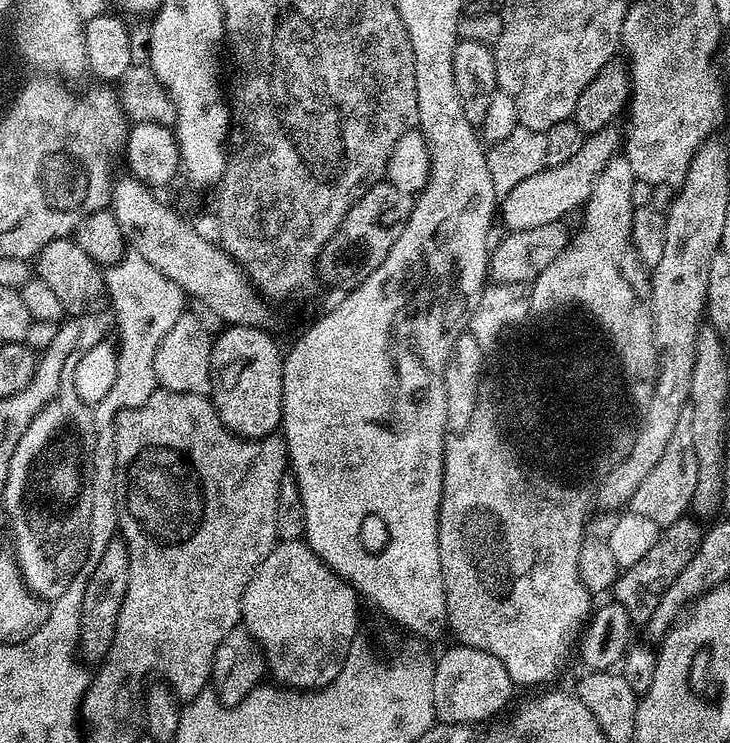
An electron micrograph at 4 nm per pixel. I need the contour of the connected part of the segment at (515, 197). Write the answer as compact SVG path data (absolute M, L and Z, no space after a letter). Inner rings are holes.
M609 126L585 135L582 150L574 154L574 158L562 162L562 166L549 168L545 166L540 172L532 174L518 183L514 190L503 196L498 208L498 216L504 219L508 232L532 230L534 226L544 226L555 220L568 218L572 211L583 209L590 198L590 190L594 190L594 182L598 174L606 168L606 162L613 160L622 148L622 132L619 127Z

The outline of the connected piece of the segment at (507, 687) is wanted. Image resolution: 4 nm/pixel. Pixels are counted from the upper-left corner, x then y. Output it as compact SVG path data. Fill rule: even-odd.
M454 644L435 661L433 697L436 720L443 724L471 724L492 717L508 702L514 691L505 664L488 651Z

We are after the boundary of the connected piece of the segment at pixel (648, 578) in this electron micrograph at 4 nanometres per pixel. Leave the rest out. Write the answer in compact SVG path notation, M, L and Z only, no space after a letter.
M686 514L678 518L678 522L663 525L653 548L640 561L634 562L634 566L623 569L617 576L610 596L626 610L626 614L630 614L632 625L647 626L650 618L654 618L654 610L658 610L658 602L662 602L662 594L666 594L674 578L678 578L678 574L686 570L690 558L694 558L705 534L705 529L700 528L699 523L701 524L699 519Z

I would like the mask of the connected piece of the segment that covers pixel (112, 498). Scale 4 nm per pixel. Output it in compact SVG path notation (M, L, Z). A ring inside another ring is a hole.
M135 254L125 255L124 259L119 260L117 264L107 265L104 272L104 286L110 297L110 308L116 311L116 328L120 331L120 342L118 341L117 378L114 379L114 386L111 386L106 398L102 399L100 404L95 405L94 408L100 425L94 433L96 449L92 459L92 513L90 514L88 551L93 561L102 558L102 550L106 550L109 540L113 539L118 528L116 522L116 445L112 425L114 417L123 409L142 406L144 400L150 398L150 394L156 391L158 385L154 374L154 354L158 350L162 338L166 338L166 334L170 334L170 326L174 326L174 322L178 322L178 318L185 315L186 312L186 308L184 308L186 293L177 284L170 282L170 278L166 278L161 272L154 270L154 266L150 266L150 262L146 262L146 258Z

